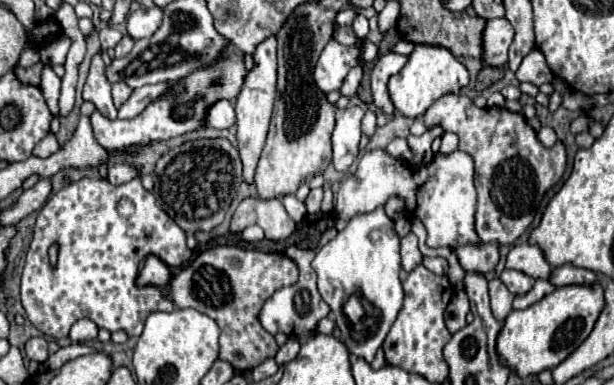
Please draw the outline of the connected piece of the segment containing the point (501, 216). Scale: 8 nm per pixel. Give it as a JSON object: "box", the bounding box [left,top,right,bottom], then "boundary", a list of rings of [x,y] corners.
{"box":[424,95,566,245],"boundary":[[[446,95],[440,97],[426,113],[424,113],[426,127],[432,127],[434,123],[442,125],[444,131],[454,131],[460,139],[458,147],[466,151],[476,165],[476,191],[478,191],[478,209],[476,209],[476,233],[484,243],[498,243],[498,245],[510,245],[514,243],[532,223],[534,213],[544,197],[544,193],[560,181],[566,169],[566,149],[558,141],[552,149],[546,149],[536,139],[536,131],[528,127],[526,119],[520,113],[510,113],[506,109],[498,107],[476,107],[470,97],[466,95]]]}

